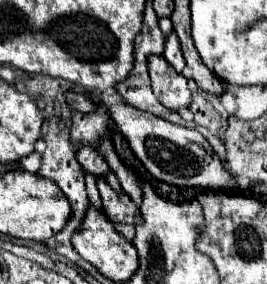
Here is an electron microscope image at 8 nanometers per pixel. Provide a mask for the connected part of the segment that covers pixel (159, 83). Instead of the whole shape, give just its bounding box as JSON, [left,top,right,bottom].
[149,56,191,110]

